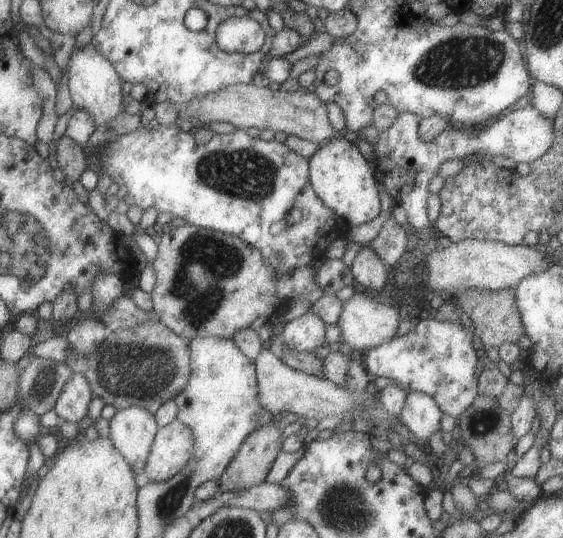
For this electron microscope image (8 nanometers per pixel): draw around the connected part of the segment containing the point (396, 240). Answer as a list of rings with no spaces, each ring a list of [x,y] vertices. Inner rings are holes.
[[[389,215],[381,225],[378,235],[365,246],[373,249],[386,265],[393,267],[406,250],[405,242],[407,242],[405,232],[393,221],[392,215]]]

